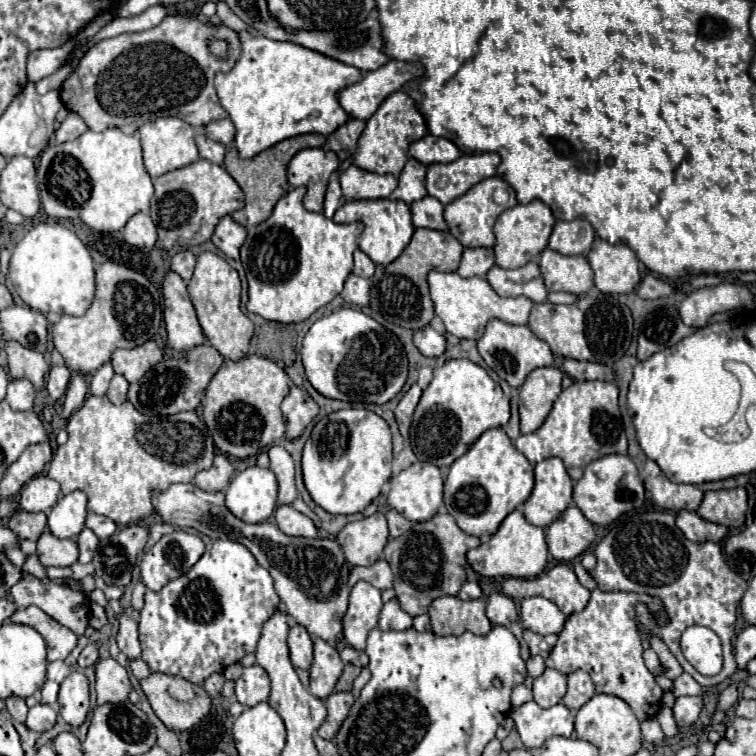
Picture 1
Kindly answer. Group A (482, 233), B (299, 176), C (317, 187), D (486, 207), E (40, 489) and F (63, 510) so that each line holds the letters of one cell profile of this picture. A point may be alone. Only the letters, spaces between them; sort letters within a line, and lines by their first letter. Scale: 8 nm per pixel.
A D
B C
E
F

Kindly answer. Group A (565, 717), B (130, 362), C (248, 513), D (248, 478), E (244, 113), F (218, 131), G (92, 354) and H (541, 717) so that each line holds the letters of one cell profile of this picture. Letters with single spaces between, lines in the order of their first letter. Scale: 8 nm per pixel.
A H
B
C D
E
F
G

